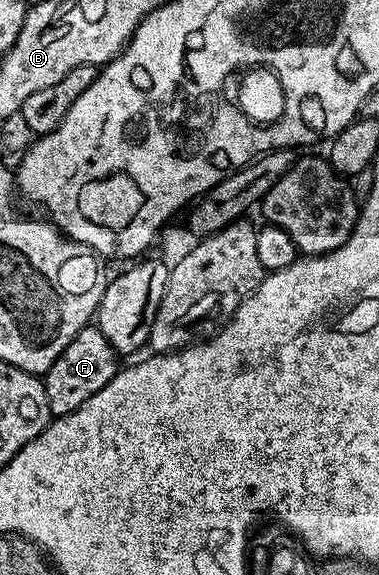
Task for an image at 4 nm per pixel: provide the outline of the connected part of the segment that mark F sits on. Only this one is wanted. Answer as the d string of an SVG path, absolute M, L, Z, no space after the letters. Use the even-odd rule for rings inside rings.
M97 327L82 329L73 339L73 343L69 343L69 347L65 347L61 355L57 355L53 367L49 367L49 371L45 374L43 386L49 399L52 418L64 417L77 411L81 403L97 395L97 391L101 391L105 383L115 378L117 372L115 360L117 354L114 347L109 343L109 339L105 339L105 335L101 335Z

